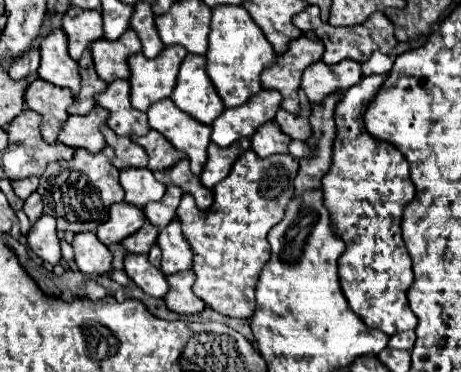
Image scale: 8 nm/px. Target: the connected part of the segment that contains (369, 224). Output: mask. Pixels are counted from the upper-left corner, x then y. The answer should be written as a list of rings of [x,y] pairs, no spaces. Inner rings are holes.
[[[386,75],[364,77],[360,83],[356,83],[356,87],[344,91],[340,103],[336,105],[332,165],[322,179],[322,191],[332,225],[346,243],[346,251],[338,259],[344,297],[348,299],[352,311],[368,327],[394,335],[418,325],[418,319],[406,299],[414,273],[400,231],[404,207],[414,199],[416,191],[404,155],[400,155],[390,143],[382,143],[368,135],[362,125],[366,105],[376,97],[384,81]]]

